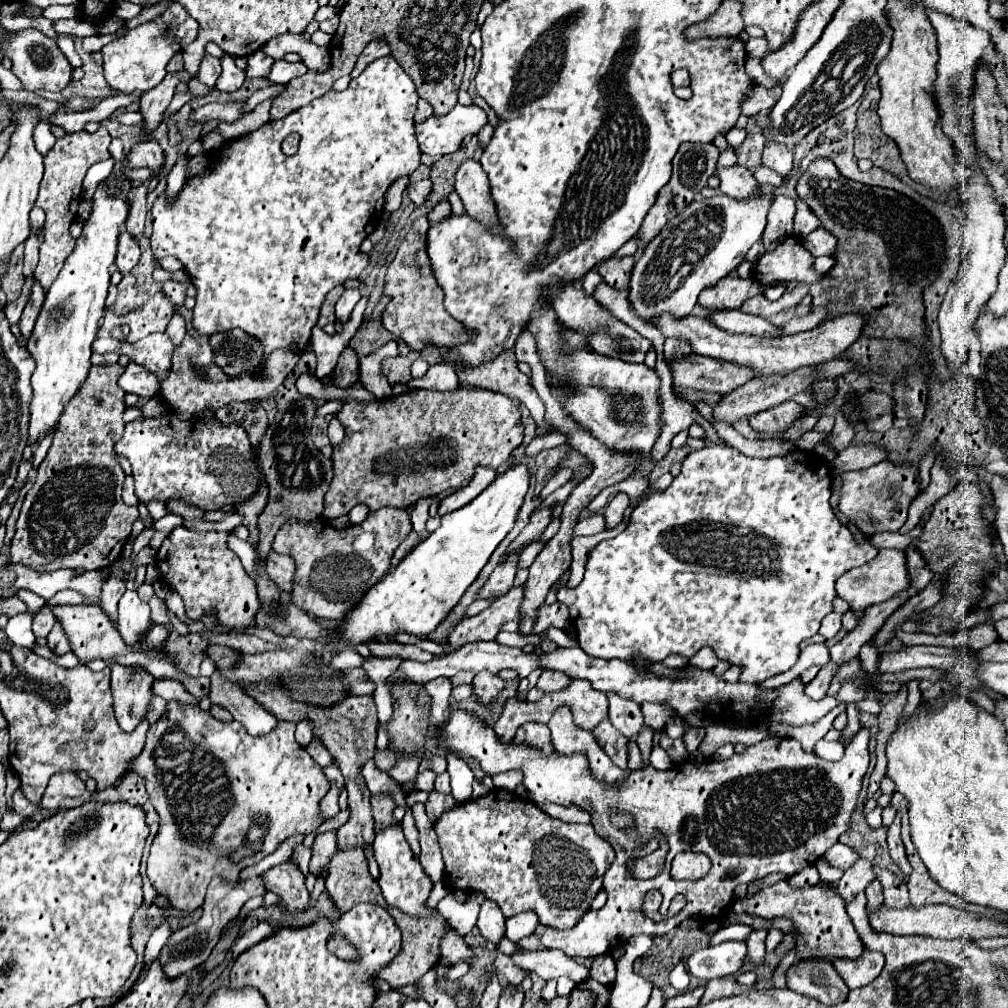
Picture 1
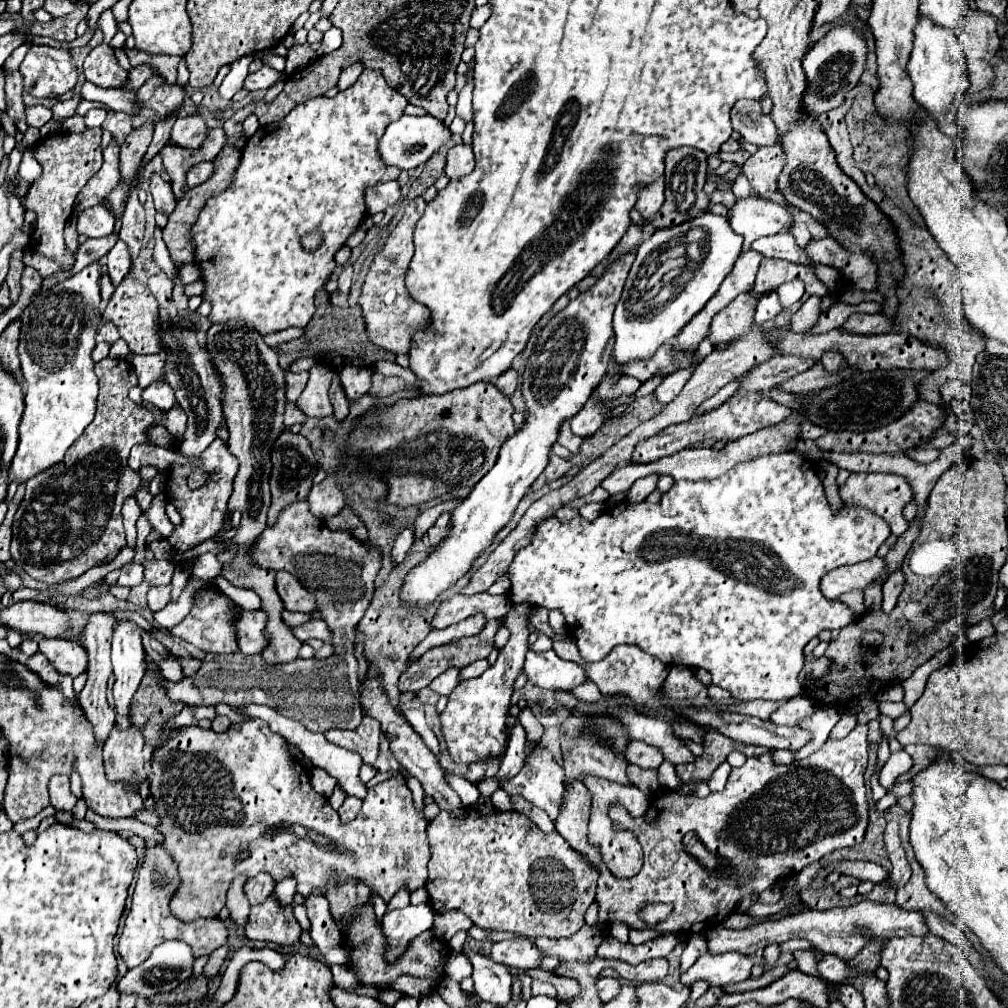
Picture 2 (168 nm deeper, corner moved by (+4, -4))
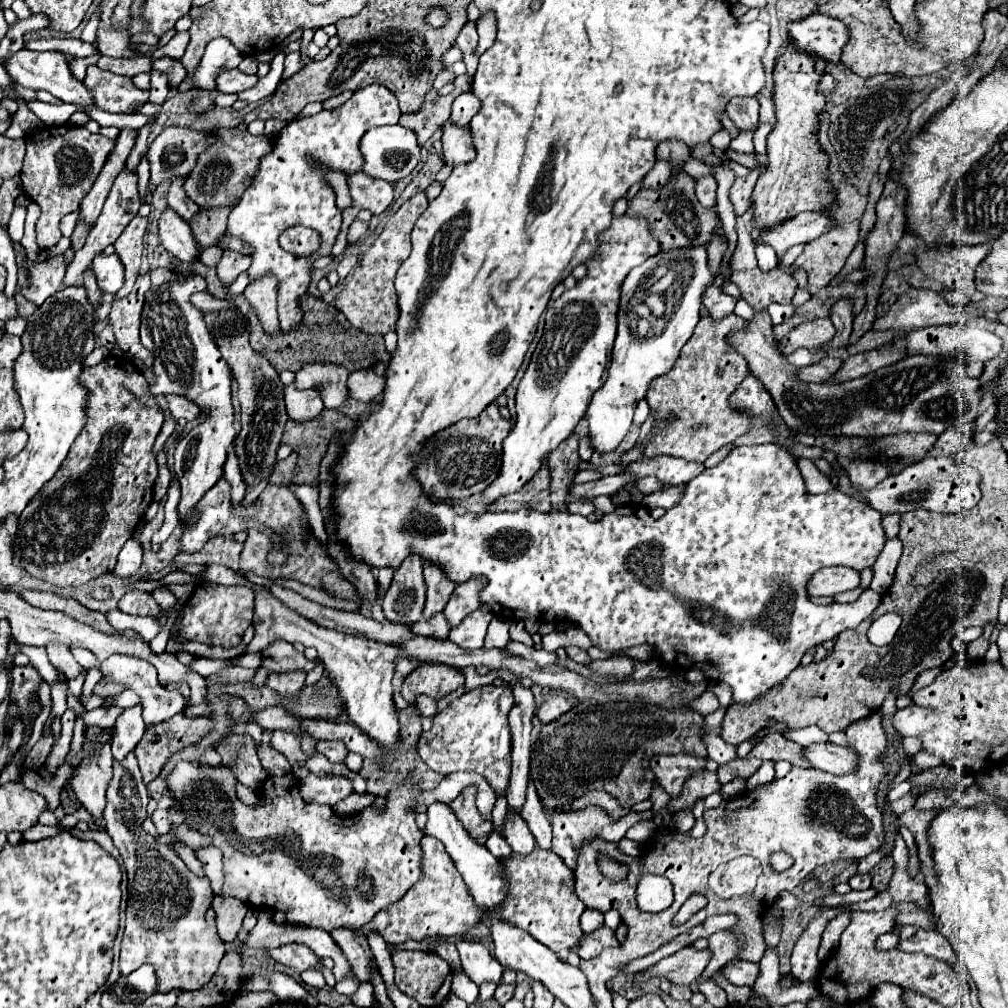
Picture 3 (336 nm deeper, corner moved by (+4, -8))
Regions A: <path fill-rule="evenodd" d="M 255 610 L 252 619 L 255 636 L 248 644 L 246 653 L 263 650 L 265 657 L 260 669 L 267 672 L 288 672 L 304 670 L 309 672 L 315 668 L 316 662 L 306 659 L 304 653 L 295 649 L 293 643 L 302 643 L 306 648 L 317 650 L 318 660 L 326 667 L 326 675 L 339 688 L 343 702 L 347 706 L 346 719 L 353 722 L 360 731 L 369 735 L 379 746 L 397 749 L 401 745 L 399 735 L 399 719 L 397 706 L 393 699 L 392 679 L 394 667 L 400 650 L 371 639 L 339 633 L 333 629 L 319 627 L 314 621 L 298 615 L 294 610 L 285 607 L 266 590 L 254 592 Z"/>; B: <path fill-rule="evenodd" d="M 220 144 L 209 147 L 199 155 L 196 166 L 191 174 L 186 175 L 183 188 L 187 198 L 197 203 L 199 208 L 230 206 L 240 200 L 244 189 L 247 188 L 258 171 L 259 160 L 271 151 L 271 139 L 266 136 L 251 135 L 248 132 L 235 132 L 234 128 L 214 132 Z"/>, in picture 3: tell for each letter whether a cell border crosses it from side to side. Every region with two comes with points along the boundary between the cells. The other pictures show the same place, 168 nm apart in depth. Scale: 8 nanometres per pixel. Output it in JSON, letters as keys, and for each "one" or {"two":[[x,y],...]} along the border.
{"A":{"two":[[292,644],[287,640],[278,638],[261,649]]},"B":"one"}

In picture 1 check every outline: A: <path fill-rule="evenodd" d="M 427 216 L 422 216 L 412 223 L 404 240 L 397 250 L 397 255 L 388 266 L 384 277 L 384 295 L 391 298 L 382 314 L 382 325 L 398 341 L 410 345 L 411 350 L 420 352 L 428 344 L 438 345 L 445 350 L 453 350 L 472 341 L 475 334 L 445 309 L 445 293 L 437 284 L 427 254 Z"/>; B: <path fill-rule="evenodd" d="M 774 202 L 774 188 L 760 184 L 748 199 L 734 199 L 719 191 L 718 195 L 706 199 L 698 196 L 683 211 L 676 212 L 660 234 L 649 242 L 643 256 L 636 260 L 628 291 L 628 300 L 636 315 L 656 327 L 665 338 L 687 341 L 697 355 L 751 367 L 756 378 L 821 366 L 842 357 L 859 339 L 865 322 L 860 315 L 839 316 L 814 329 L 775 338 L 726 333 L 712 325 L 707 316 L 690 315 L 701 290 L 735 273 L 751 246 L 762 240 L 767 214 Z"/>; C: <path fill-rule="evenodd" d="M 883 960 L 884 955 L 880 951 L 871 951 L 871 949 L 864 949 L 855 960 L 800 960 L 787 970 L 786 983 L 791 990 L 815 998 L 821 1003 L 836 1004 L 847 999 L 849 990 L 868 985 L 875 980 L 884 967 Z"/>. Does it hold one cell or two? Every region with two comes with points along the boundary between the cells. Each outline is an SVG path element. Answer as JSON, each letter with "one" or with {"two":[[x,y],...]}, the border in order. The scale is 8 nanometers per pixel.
{"A":"one","B":{"two":[[689,314],[674,315],[670,311],[664,311],[654,315],[647,321]]},"C":{"two":[[832,960],[836,972],[849,989]]}}

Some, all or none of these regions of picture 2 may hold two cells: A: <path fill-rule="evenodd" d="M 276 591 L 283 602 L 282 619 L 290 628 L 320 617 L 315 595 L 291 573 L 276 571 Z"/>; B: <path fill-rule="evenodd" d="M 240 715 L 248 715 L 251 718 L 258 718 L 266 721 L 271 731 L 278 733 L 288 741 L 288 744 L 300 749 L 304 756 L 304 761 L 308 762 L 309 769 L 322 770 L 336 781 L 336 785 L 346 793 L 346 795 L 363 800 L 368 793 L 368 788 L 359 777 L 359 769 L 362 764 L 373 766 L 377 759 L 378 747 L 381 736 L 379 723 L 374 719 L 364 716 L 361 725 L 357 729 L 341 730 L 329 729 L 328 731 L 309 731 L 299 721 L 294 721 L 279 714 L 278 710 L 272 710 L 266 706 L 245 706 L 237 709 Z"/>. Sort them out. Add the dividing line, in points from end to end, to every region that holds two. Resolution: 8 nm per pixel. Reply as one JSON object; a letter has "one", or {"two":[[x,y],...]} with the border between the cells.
{"A":{"two":[[284,609],[300,610],[313,617]]},"B":{"two":[[323,733],[332,744],[337,744],[354,751],[363,763]]}}

